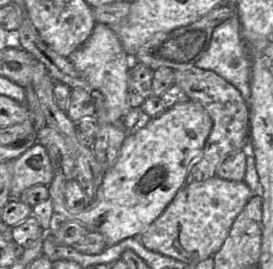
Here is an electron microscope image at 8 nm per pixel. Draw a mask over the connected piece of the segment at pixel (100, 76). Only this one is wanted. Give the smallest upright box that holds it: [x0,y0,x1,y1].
[66,23,132,123]

